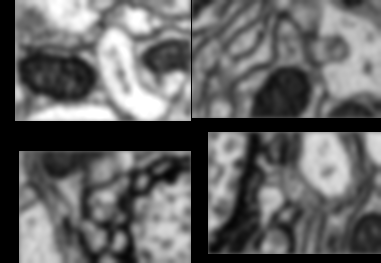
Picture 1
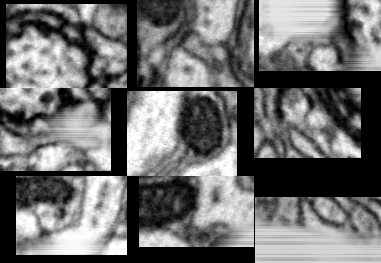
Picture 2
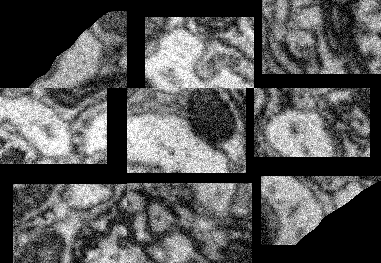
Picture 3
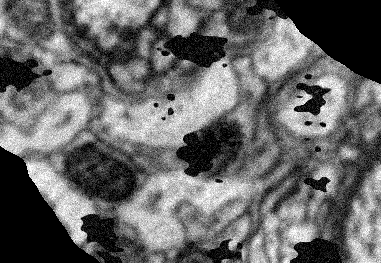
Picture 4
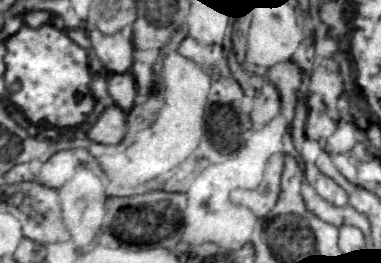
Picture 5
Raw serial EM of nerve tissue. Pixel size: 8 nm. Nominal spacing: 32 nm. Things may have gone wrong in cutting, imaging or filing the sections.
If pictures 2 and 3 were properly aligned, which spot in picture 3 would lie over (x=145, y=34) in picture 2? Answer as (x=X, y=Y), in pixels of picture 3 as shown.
(x=207, y=248)

